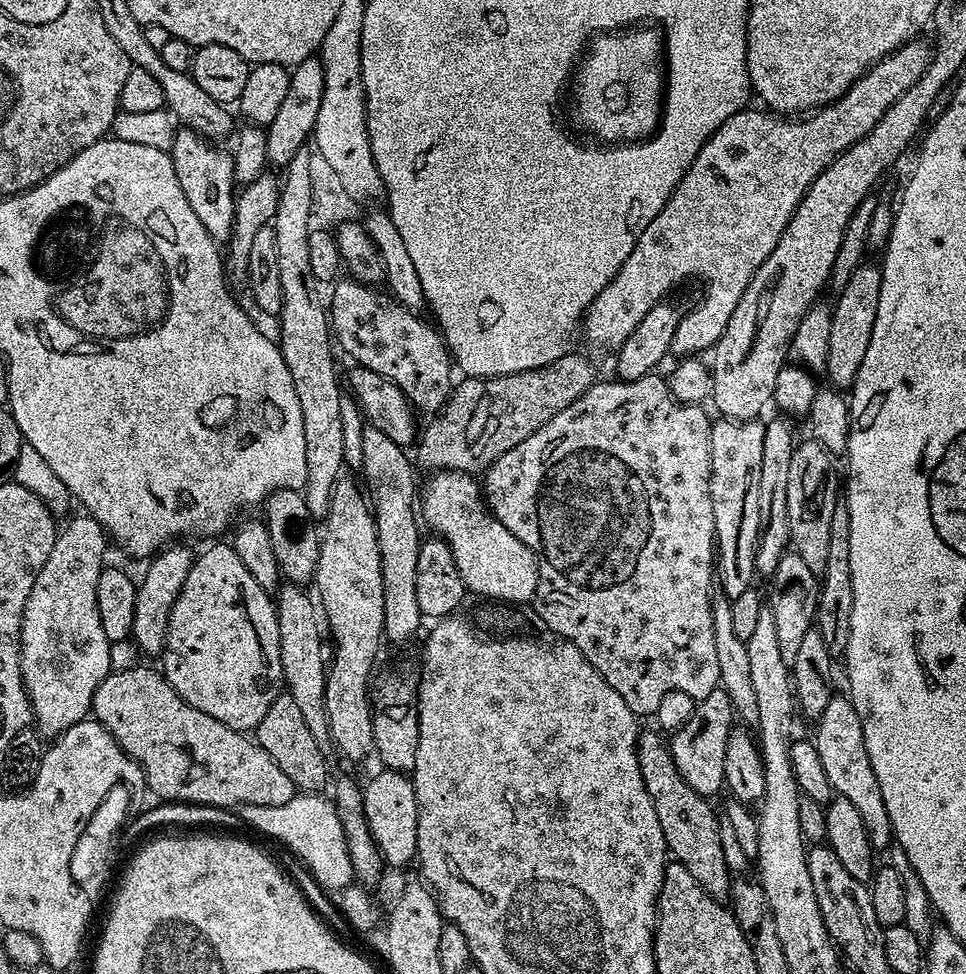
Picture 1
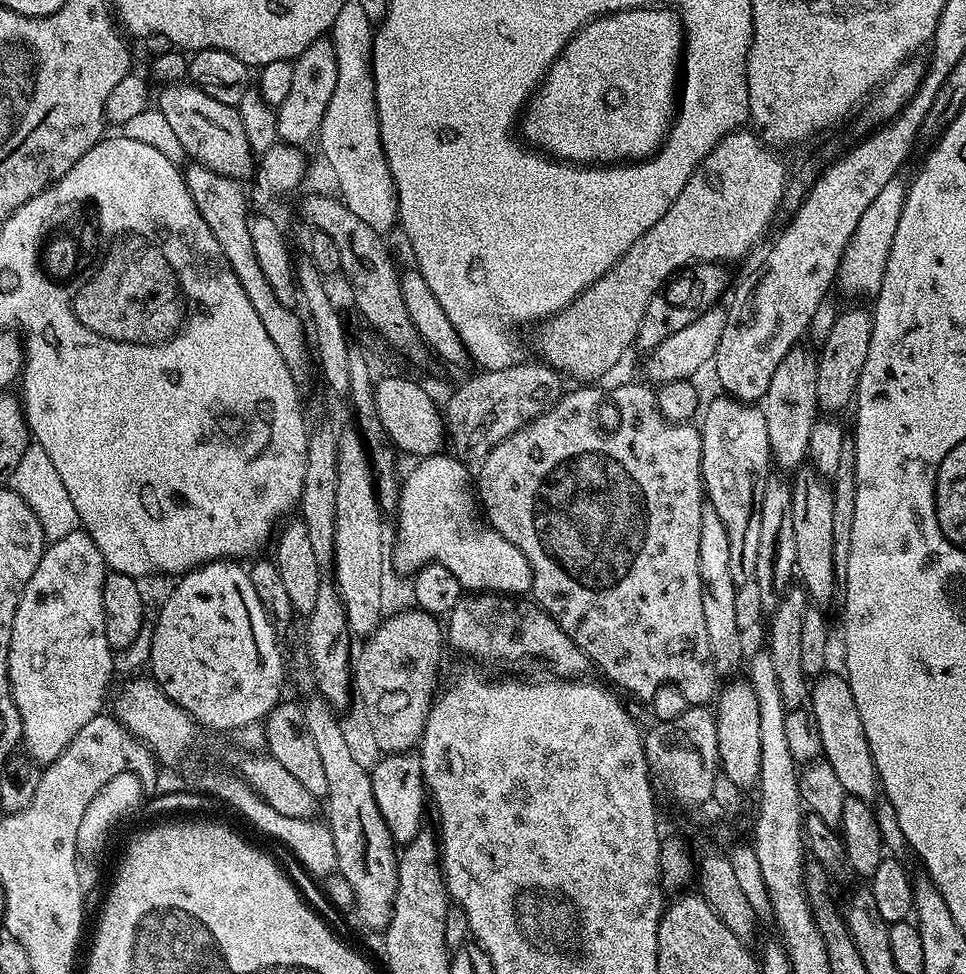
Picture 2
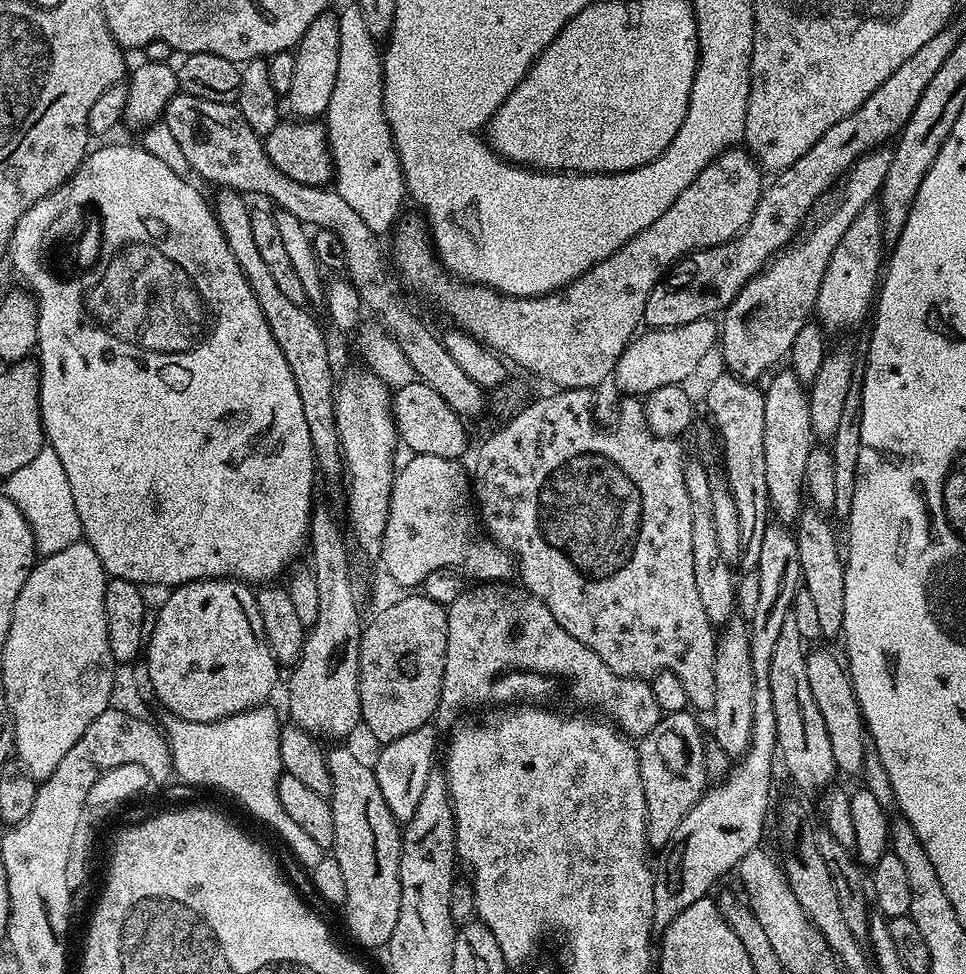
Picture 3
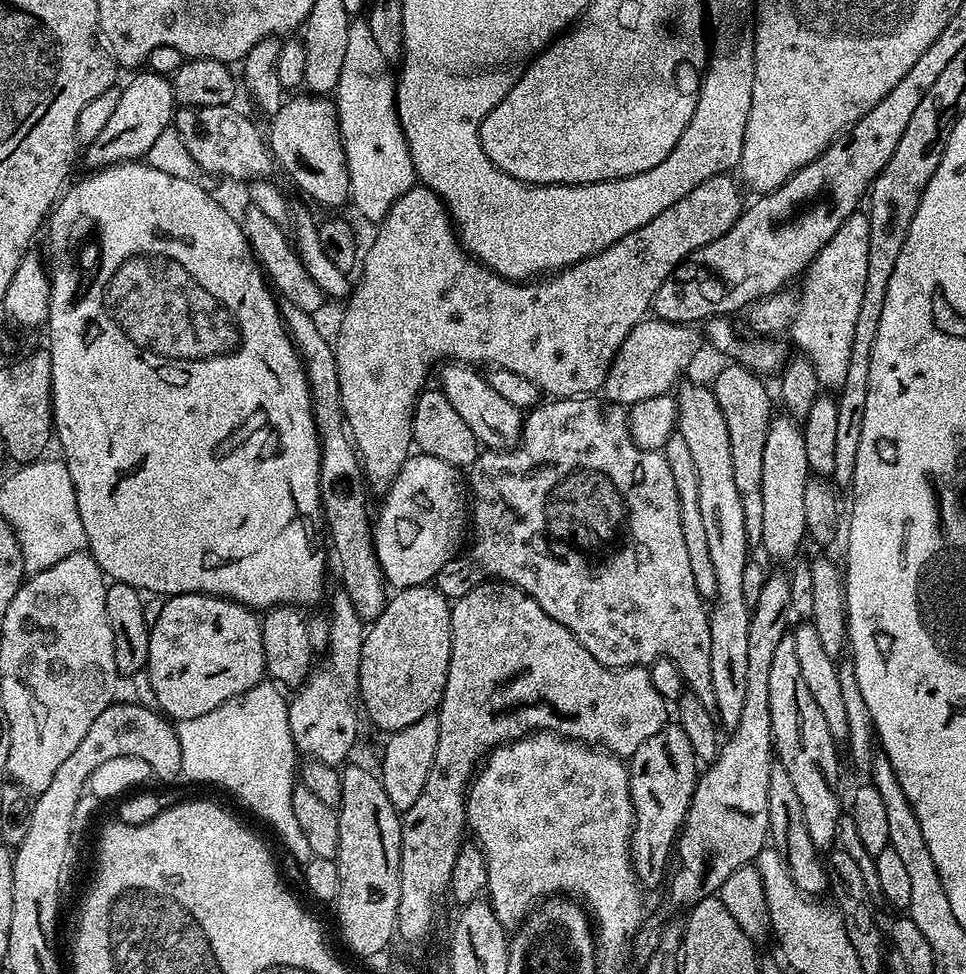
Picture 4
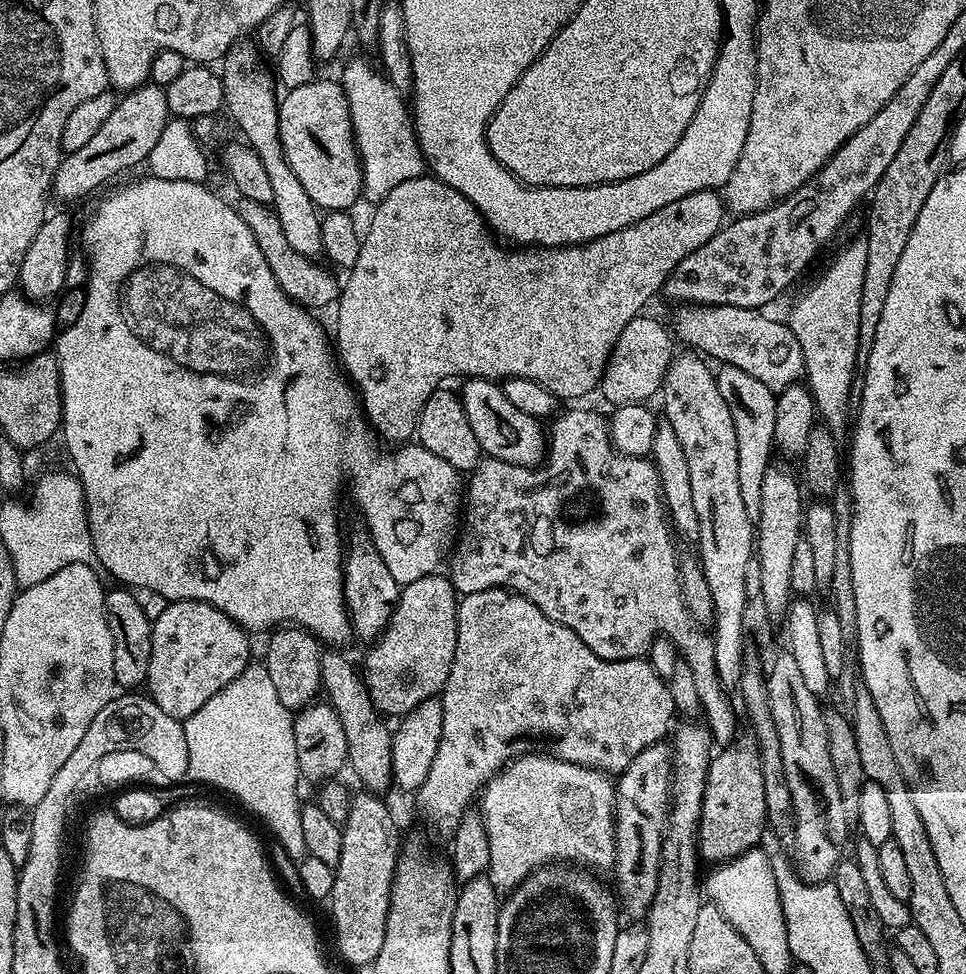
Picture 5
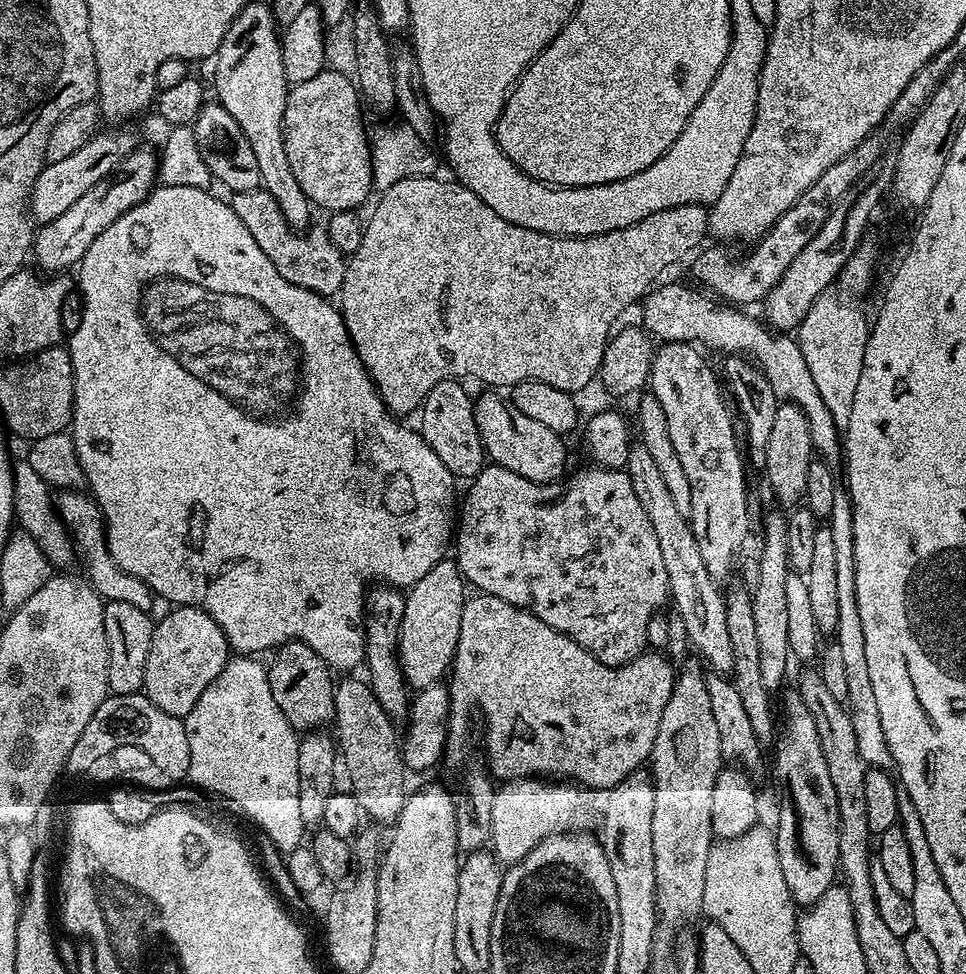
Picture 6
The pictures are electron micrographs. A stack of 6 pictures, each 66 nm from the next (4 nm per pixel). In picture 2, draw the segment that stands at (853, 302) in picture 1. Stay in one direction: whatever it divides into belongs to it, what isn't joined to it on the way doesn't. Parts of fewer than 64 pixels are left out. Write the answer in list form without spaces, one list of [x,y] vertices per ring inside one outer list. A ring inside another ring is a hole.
[[[864,308],[840,310],[830,329],[830,336],[819,349],[816,357],[816,393],[819,411],[824,414],[840,414],[843,408],[853,407],[858,382],[862,378],[862,366],[866,366],[866,354],[870,350],[873,313]]]

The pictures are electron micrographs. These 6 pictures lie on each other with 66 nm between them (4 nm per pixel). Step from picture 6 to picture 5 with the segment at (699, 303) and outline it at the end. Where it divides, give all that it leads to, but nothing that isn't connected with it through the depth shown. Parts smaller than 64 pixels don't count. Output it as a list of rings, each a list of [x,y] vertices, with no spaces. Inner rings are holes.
[[[681,304],[675,309],[672,316],[670,331],[673,337],[682,345],[689,344],[689,349],[703,354],[709,361],[717,365],[733,364],[738,370],[746,370],[750,378],[758,378],[762,386],[766,386],[771,392],[779,394],[791,384],[799,384],[805,379],[804,359],[802,358],[802,346],[798,346],[798,338],[794,338],[791,327],[780,320],[771,320],[764,316],[763,311],[755,308],[743,308],[742,306],[718,306],[717,304]]]

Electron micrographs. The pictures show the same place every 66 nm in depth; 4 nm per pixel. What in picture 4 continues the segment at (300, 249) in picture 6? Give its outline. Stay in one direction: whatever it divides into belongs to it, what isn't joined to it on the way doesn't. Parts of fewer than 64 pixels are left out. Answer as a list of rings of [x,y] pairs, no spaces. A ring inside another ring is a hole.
[[[253,206],[246,208],[244,216],[242,215],[244,237],[248,239],[252,254],[256,257],[256,262],[260,265],[265,277],[270,281],[271,287],[283,299],[294,302],[298,310],[306,310],[313,314],[319,313],[319,308],[326,303],[324,292],[307,273],[285,229],[279,228],[270,218],[266,218],[260,209]]]

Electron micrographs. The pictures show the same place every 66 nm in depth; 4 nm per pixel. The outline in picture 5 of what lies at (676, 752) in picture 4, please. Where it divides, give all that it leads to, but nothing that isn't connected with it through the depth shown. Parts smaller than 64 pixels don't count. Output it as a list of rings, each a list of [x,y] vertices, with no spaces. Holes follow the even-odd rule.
[[[667,743],[651,744],[646,746],[646,750],[642,750],[642,754],[638,754],[638,758],[634,758],[634,762],[630,762],[630,766],[626,766],[626,770],[619,773],[618,779],[615,781],[616,786],[616,829],[614,830],[614,842],[616,843],[616,863],[614,865],[614,873],[616,872],[616,888],[619,903],[632,916],[647,917],[648,907],[652,905],[654,894],[658,890],[658,874],[660,873],[660,855],[662,854],[662,838],[664,837],[664,825],[668,823],[668,809],[672,802],[672,749]]]

